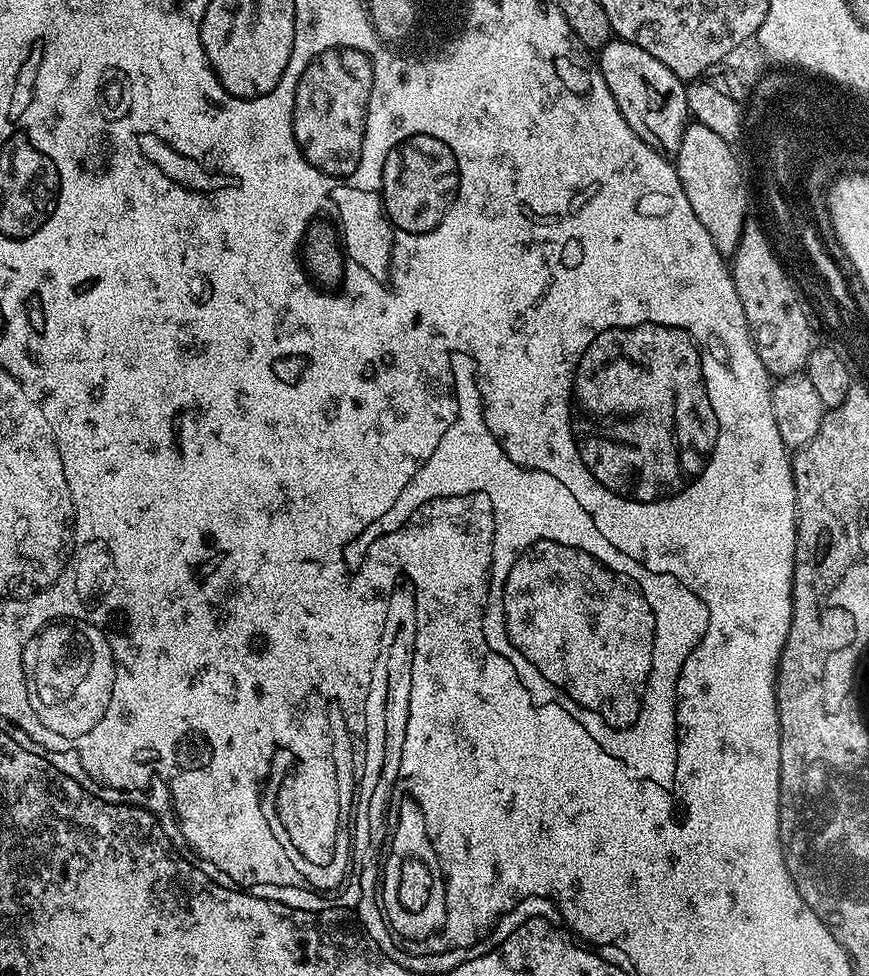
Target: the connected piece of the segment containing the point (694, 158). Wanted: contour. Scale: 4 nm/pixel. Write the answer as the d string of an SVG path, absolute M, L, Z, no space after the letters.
M692 122L682 134L682 146L674 157L682 190L686 190L686 198L690 198L694 214L698 214L698 222L706 226L710 238L714 238L714 246L718 246L725 258L731 257L736 251L736 244L744 232L744 215L748 212L748 188L744 185L744 172L732 148L733 145L718 138L714 130Z

